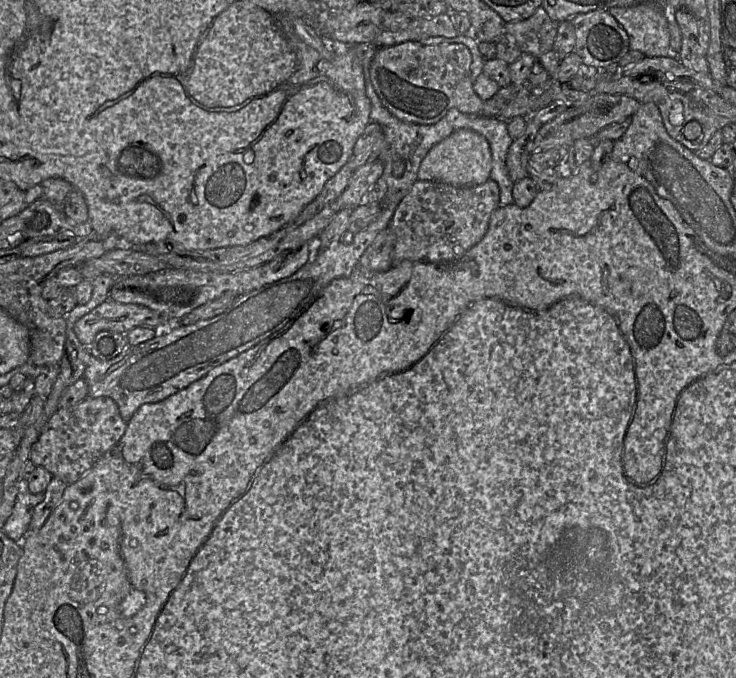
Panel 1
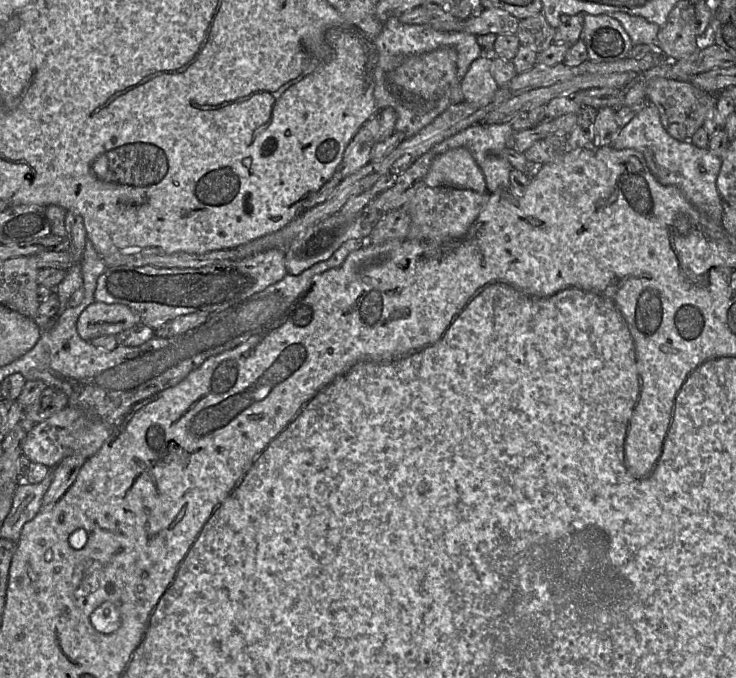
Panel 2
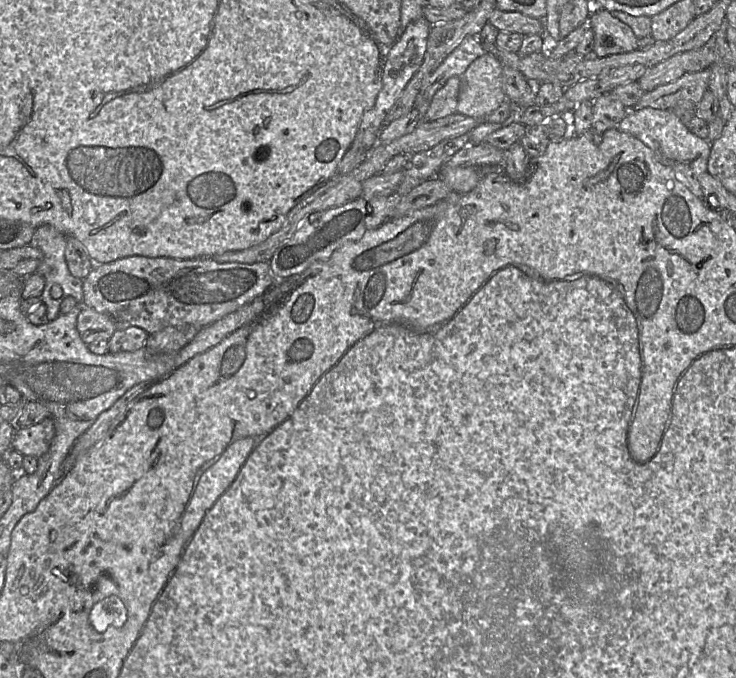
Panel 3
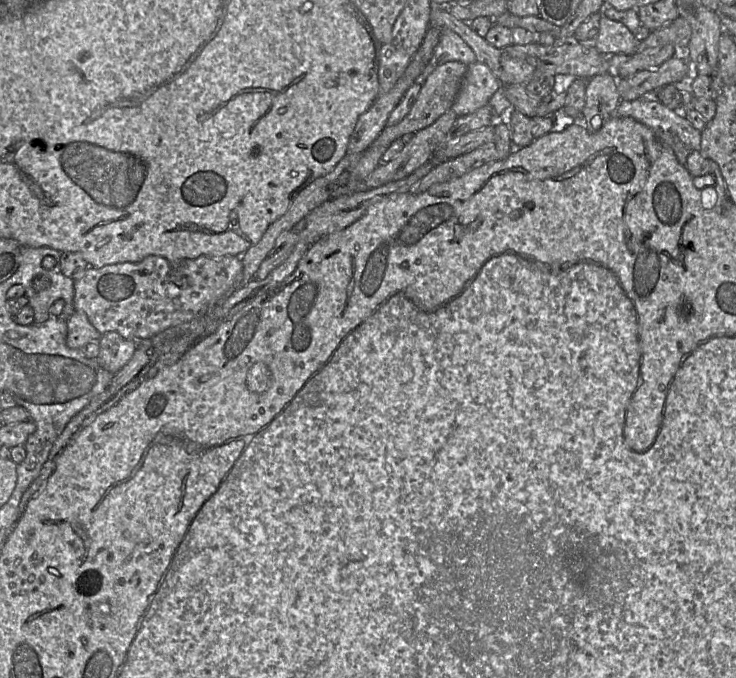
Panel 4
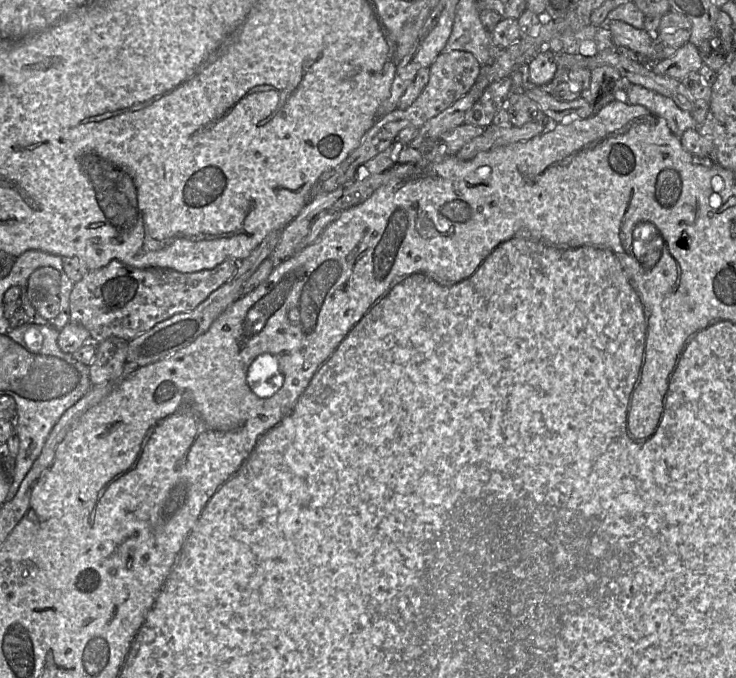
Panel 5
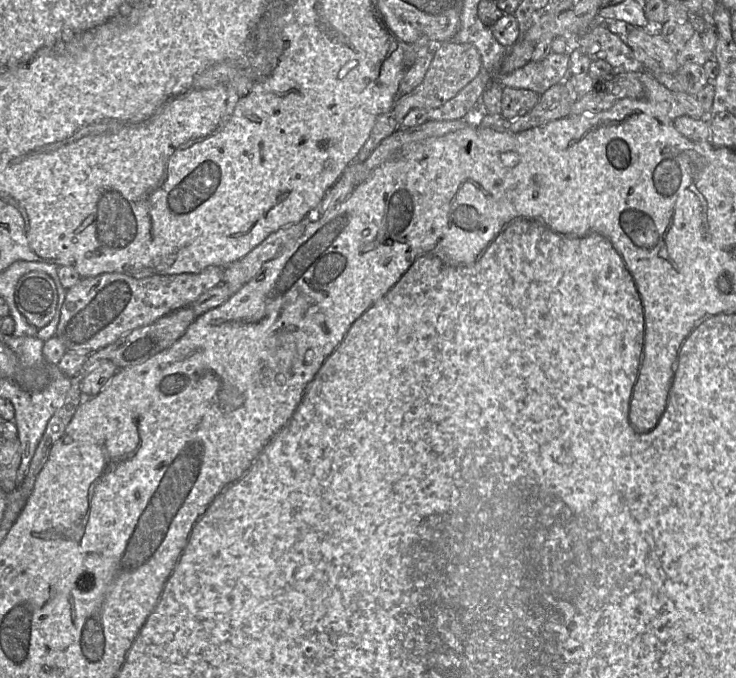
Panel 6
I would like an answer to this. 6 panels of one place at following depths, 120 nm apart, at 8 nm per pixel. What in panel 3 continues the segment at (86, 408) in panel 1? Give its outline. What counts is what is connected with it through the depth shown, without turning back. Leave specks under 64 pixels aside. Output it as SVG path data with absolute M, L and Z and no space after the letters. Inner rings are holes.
M48 417L36 425L17 428L11 440L11 448L23 456L39 458L49 450L54 436L54 421Z

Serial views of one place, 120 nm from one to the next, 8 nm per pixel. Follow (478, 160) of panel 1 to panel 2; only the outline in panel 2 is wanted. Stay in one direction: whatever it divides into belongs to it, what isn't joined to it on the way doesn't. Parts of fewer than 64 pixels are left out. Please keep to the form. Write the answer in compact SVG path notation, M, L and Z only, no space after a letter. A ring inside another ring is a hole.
M455 148L436 155L425 177L429 187L454 187L486 193L485 176L469 150Z

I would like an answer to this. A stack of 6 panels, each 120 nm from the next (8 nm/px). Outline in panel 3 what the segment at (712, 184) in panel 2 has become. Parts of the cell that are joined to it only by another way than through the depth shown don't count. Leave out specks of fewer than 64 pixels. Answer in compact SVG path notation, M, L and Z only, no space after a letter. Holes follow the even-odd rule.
M651 107L639 110L630 109L618 129L636 137L648 146L653 151L656 160L660 164L672 168L690 191L702 200L703 191L699 178L708 171L708 159L711 152L711 143L708 140L691 133L687 126L668 109Z

